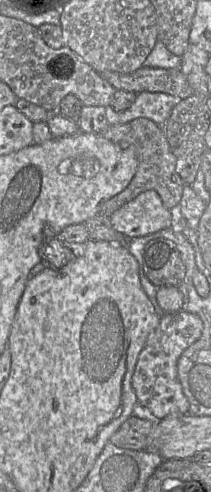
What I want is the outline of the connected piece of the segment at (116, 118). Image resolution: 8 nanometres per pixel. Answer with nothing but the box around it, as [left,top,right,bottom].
[106,92,181,129]

